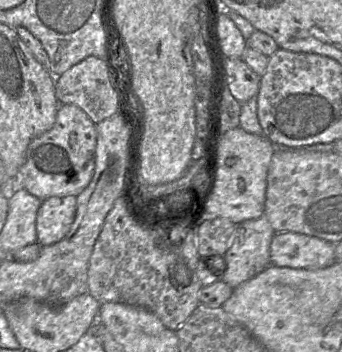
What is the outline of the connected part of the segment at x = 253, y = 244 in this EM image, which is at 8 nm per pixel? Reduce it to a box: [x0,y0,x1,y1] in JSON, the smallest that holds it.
[221,215,275,288]

